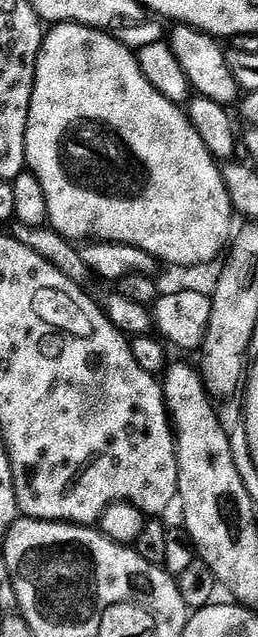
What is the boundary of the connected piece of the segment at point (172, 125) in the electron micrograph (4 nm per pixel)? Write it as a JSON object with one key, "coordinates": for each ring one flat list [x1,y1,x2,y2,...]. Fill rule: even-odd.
{"coordinates":[[59,23,52,29,55,30,52,33,50,30,44,36,43,46,39,48,35,86,25,135,26,168,39,180,41,187,45,187,45,203,49,203,47,220,50,228,56,229,62,237,72,243,109,241,112,245,132,245,144,249,150,257,163,263,168,261,171,265,203,265,206,261,213,260,219,252,220,256,228,248,233,236,233,210,229,191,223,182,220,162,216,161,214,155,205,147,205,143,201,143,201,135,197,135,186,112,169,99,165,99,161,91,151,86,149,79,145,79,141,71,138,56,128,49,118,36,110,37,112,34,102,29,91,29,87,25,70,23]]}

